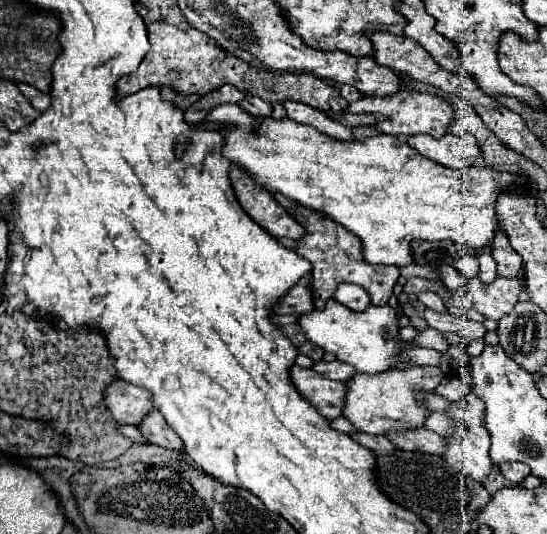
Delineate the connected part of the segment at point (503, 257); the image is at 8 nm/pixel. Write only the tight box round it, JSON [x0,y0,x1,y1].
[491,229,523,279]

